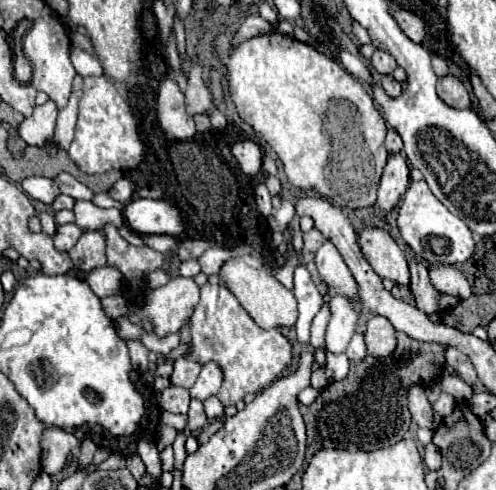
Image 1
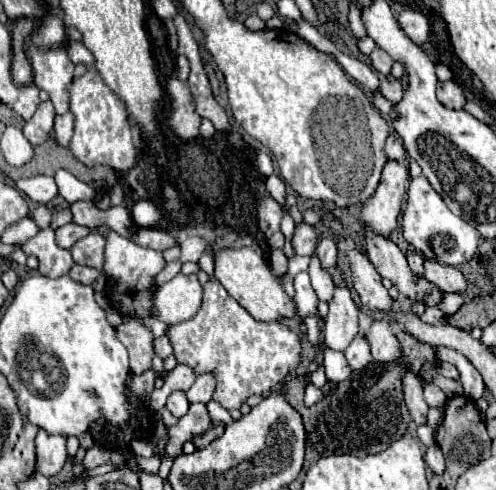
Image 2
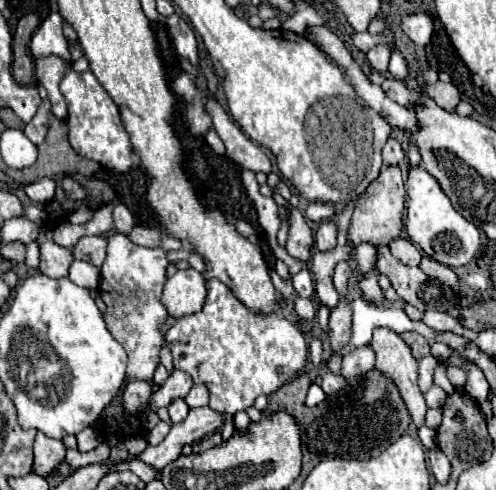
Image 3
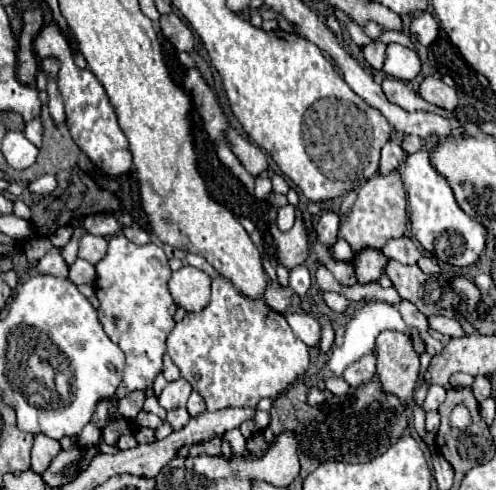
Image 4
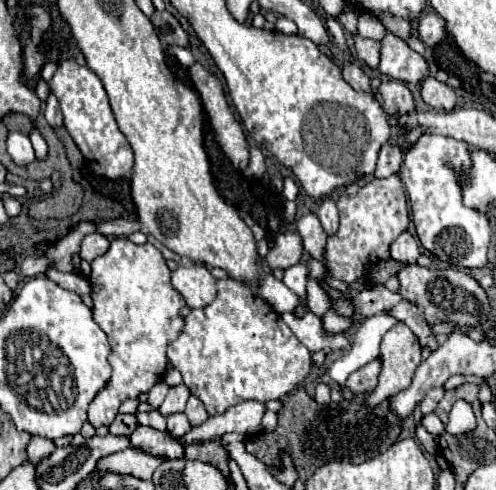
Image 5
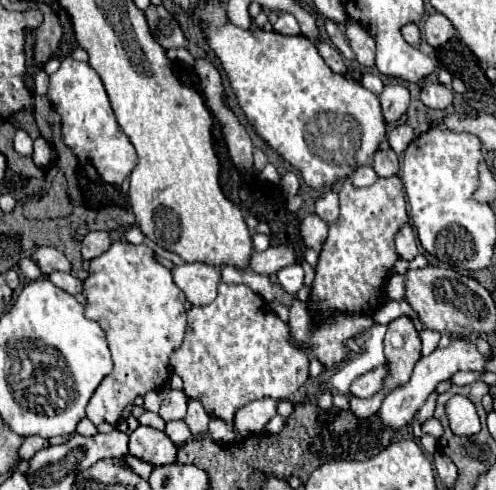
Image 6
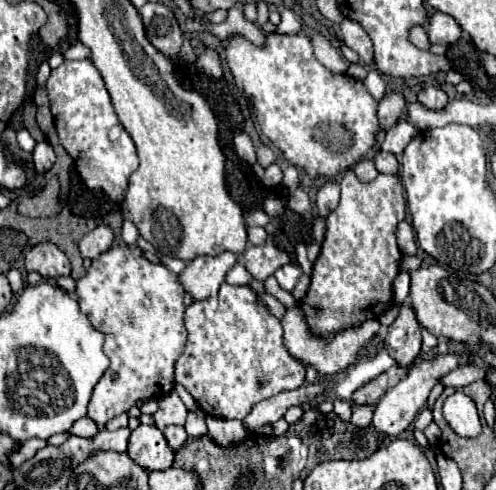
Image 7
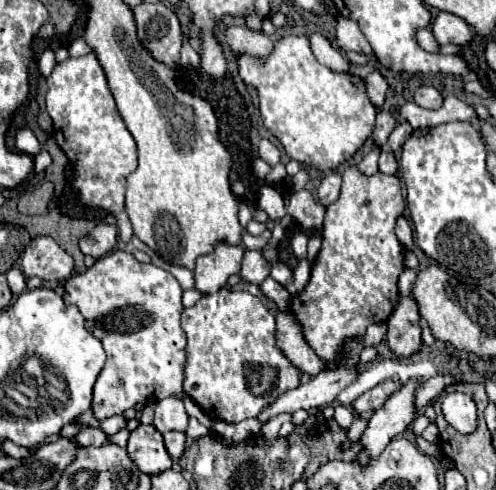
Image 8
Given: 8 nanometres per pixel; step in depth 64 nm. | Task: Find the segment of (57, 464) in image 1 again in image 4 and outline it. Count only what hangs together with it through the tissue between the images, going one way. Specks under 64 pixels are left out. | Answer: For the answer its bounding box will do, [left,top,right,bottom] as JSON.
[32,434,62,474]

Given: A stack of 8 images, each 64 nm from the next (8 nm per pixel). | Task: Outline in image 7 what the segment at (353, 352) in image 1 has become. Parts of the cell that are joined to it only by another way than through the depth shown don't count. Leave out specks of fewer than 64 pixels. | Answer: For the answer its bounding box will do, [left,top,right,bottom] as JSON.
[352,374,388,404]

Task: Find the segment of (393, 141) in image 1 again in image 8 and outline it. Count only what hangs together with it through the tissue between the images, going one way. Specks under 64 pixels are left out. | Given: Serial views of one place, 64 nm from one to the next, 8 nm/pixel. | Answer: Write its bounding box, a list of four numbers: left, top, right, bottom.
[378,150,398,174]

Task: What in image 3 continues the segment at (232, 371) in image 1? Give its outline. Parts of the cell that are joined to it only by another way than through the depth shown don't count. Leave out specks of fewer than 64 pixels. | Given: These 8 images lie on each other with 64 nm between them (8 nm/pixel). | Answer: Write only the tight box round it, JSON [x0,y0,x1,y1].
[166,278,306,414]

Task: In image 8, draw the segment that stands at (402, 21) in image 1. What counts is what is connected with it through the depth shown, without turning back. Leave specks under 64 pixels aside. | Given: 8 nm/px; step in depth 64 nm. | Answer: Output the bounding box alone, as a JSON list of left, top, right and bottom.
[432,12,474,44]

